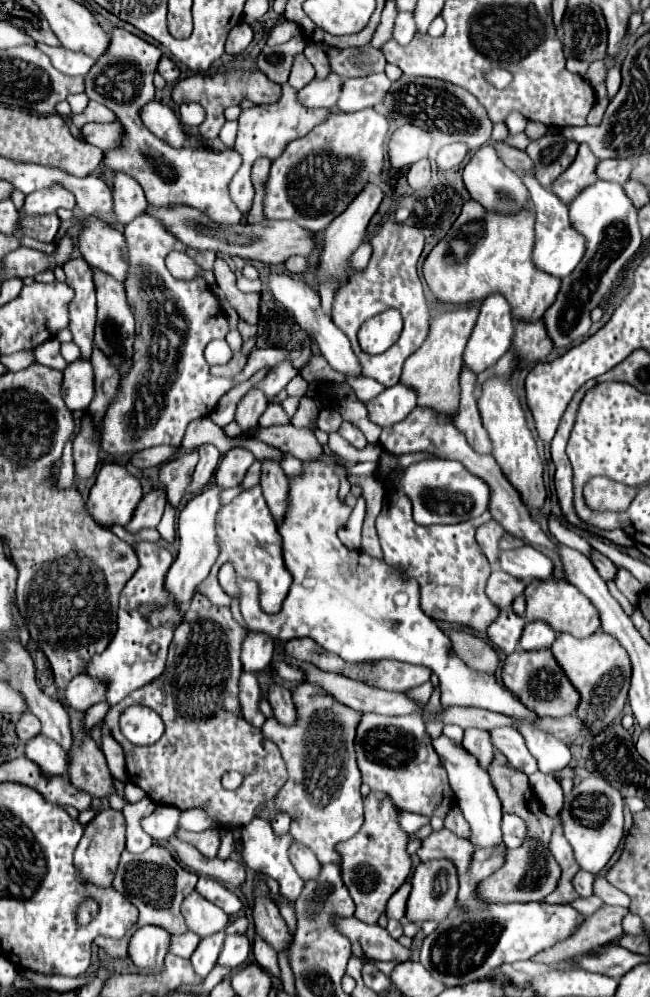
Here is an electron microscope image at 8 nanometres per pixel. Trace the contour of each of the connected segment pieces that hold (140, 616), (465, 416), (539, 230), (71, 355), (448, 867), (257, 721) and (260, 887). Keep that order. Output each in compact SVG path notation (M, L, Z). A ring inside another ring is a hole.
M149 541L137 543L135 551L139 557L139 569L121 591L117 633L111 639L109 647L101 655L91 657L87 667L81 671L83 675L89 675L105 683L107 687L105 701L109 705L117 705L133 689L143 687L147 681L163 673L167 649L173 639L173 631L181 623L181 609L177 607L177 603L173 603L173 595L165 591L165 573L173 565L175 557L171 555L167 547L161 547ZM135 605L139 605L139 609Z
M463 365L463 369L461 369L461 401L459 401L453 421L455 421L457 429L461 433L465 433L469 445L475 451L491 453L493 443L481 423L475 389L477 389L477 373L473 373L471 369L467 369L467 365Z
M531 175L523 177L523 183L527 185L529 195L531 195L531 203L533 203L535 211L537 211L533 263L541 271L563 279L563 277L571 275L575 271L575 267L577 267L577 261L583 259L583 255L585 255L585 237L581 233L573 231L573 225L569 223L567 205L557 195L553 195L551 189L541 187L541 183L537 183L537 179L531 177Z
M61 343L61 355L65 357L67 363L73 363L73 361L77 361L81 357L79 347L75 343Z
M451 859L423 861L421 865L415 867L413 877L411 877L411 895L407 899L405 917L411 923L421 923L421 921L429 921L429 919L441 921L455 909L457 891L459 891L459 877L457 877L457 869L453 867Z
M243 673L241 675L241 681L239 681L239 687L241 687L239 689L239 701L241 701L241 709L243 709L245 719L253 727L263 727L263 723L265 723L267 717L259 709L259 703L263 699L263 693L259 689L257 677L255 675L249 675L249 673Z
M255 881L255 909L253 909L255 929L257 935L267 941L275 953L289 955L289 947L293 945L293 935L285 923L285 919L279 913L279 907L269 895L269 889L265 883Z

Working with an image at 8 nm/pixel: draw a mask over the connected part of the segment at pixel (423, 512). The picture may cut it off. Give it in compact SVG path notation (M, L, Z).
M423 459L411 463L395 479L395 485L407 493L413 503L413 519L417 525L447 525L461 523L483 515L489 509L491 489L489 485L473 475L465 465L453 459Z

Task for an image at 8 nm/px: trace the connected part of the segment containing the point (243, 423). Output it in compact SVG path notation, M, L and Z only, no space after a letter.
M251 389L251 391L239 401L237 413L235 413L235 421L237 421L237 425L243 429L243 433L247 433L247 431L251 431L251 429L257 427L257 421L259 421L259 417L261 417L261 413L265 411L267 403L269 403L269 401L265 399L265 395L263 395L261 391L257 391L257 389Z

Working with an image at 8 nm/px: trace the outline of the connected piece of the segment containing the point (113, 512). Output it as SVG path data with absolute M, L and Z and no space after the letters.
M109 463L97 473L87 509L99 525L127 525L143 497L141 483L123 465Z

